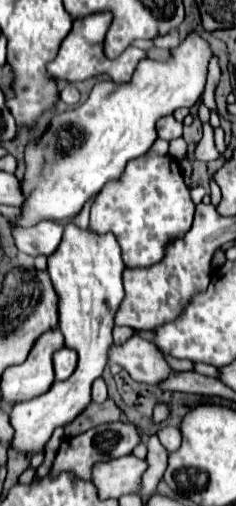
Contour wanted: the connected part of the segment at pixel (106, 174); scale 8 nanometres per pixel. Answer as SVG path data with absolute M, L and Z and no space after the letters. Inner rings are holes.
M188 33L178 47L170 49L170 57L166 61L154 59L140 59L130 83L116 85L112 81L100 81L94 85L86 103L78 105L76 109L56 113L46 135L38 141L28 145L26 149L26 175L22 181L22 189L26 195L24 213L16 217L20 225L34 225L40 219L50 221L70 221L74 219L90 195L100 193L100 189L110 181L118 179L124 165L130 159L144 155L152 143L156 141L156 121L164 115L174 113L176 107L192 107L198 103L204 83L206 83L206 67L212 57L210 45L198 33Z

